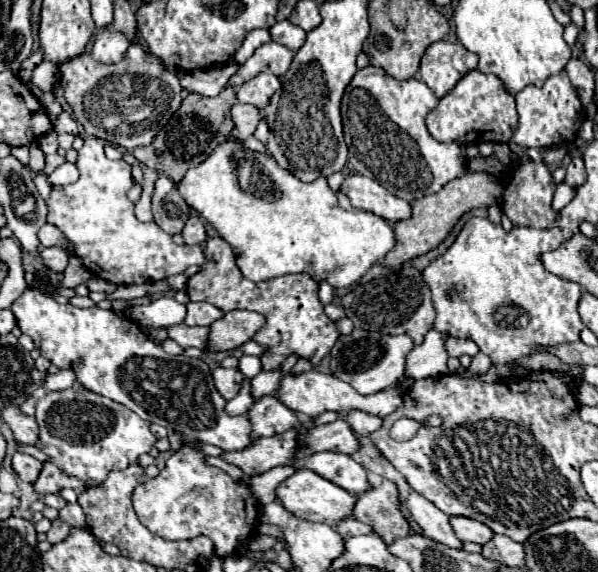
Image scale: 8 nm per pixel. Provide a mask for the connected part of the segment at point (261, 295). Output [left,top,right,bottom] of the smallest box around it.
[187,237,339,371]

